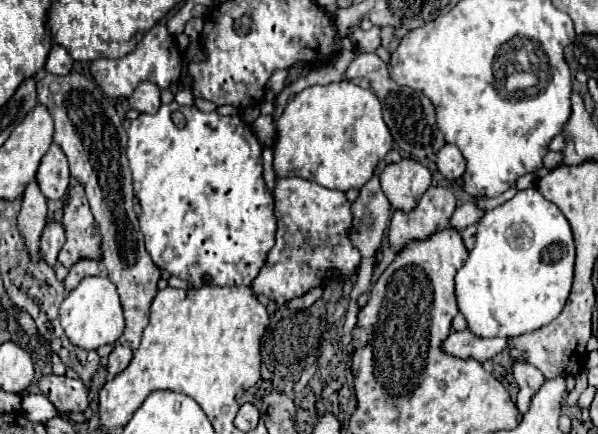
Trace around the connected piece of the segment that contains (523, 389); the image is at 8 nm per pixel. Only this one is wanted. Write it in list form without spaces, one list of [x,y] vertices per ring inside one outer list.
[[[514,361],[514,379],[518,383],[516,407],[520,413],[526,413],[532,397],[544,385],[544,375],[540,375],[540,371],[536,371],[536,367],[532,367],[532,365]]]

